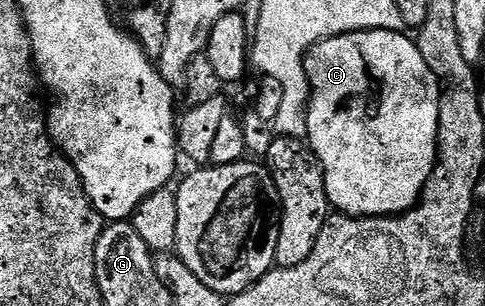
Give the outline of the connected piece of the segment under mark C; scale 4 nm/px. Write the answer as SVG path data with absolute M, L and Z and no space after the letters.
M358 30L352 34L342 34L336 38L326 38L307 52L303 68L307 72L307 83L311 86L311 101L307 107L306 141L315 152L316 159L323 168L327 199L340 214L354 214L361 218L382 218L396 214L406 214L415 207L431 173L435 159L439 157L439 95L441 87L433 76L425 56L421 56L419 43L414 37L406 38L406 33L398 30Z

